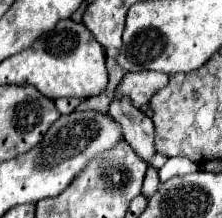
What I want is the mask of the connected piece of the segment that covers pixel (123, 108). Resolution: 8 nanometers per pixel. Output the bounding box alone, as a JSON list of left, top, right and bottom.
[109,97,155,167]

